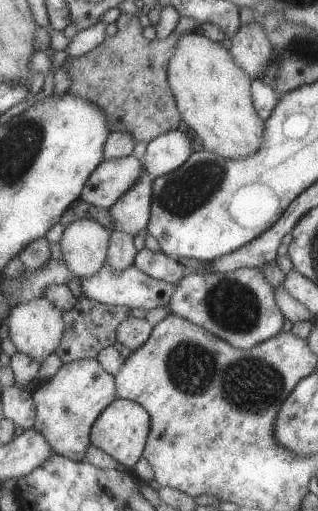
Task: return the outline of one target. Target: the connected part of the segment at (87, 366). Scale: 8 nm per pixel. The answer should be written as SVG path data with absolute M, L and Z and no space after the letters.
M99 358L80 359L64 363L54 377L36 388L34 396L39 408L36 430L46 436L55 453L86 461L93 447L95 424L119 397L117 376L108 372Z

